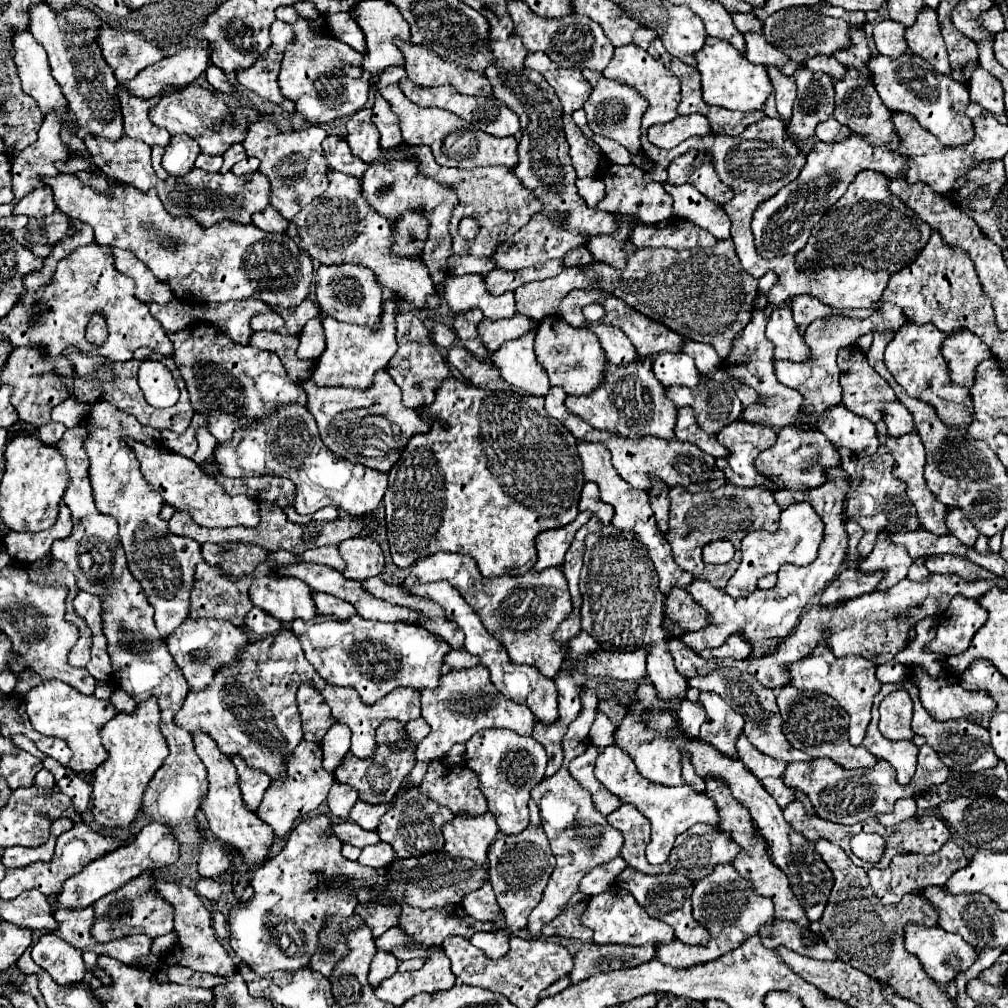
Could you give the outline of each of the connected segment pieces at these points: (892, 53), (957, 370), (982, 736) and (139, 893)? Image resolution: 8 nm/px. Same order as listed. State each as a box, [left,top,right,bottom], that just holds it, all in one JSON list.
[[873,20,907,58],[941,330,993,388],[863,682,999,772],[91,870,173,942]]

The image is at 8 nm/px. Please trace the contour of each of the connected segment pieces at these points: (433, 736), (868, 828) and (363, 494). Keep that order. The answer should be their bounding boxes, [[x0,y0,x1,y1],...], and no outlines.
[[417,666,533,762],[861,814,951,866],[213,404,387,516]]

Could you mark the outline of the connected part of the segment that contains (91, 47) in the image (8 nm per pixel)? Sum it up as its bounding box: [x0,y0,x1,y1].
[29,2,123,140]

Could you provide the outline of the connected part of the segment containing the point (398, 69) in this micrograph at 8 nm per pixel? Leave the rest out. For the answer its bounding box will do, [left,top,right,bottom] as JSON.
[375,66,407,90]

